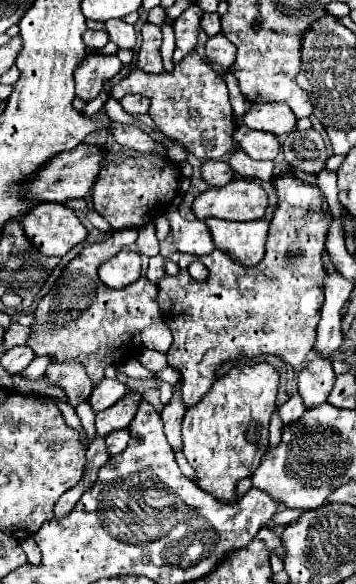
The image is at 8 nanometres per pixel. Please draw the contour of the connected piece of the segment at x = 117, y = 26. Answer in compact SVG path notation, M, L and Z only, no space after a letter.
M109 19L105 22L110 41L118 45L118 49L134 49L136 45L136 31L132 25L124 23L122 19Z

